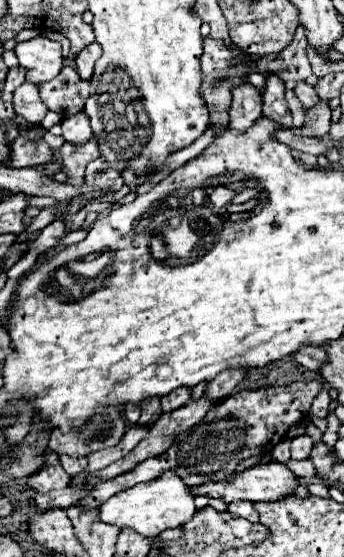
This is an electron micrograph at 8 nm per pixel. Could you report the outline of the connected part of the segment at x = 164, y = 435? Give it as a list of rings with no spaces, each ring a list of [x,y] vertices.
[[[202,396],[198,402],[196,402],[196,400],[190,400],[190,402],[186,404],[186,408],[178,408],[178,410],[172,410],[172,412],[164,412],[164,414],[158,418],[158,422],[148,430],[148,436],[146,436],[128,456],[120,458],[118,462],[110,464],[110,466],[104,468],[104,470],[98,470],[98,472],[92,474],[92,476],[88,476],[88,486],[96,486],[96,484],[100,484],[100,482],[104,482],[104,480],[112,480],[112,478],[116,478],[118,474],[132,470],[136,464],[144,462],[146,458],[152,458],[152,456],[156,456],[156,454],[162,454],[164,450],[170,448],[172,440],[174,440],[180,432],[186,432],[186,428],[196,426],[196,424],[206,416],[208,408],[212,408],[212,402],[210,402],[206,396]]]

